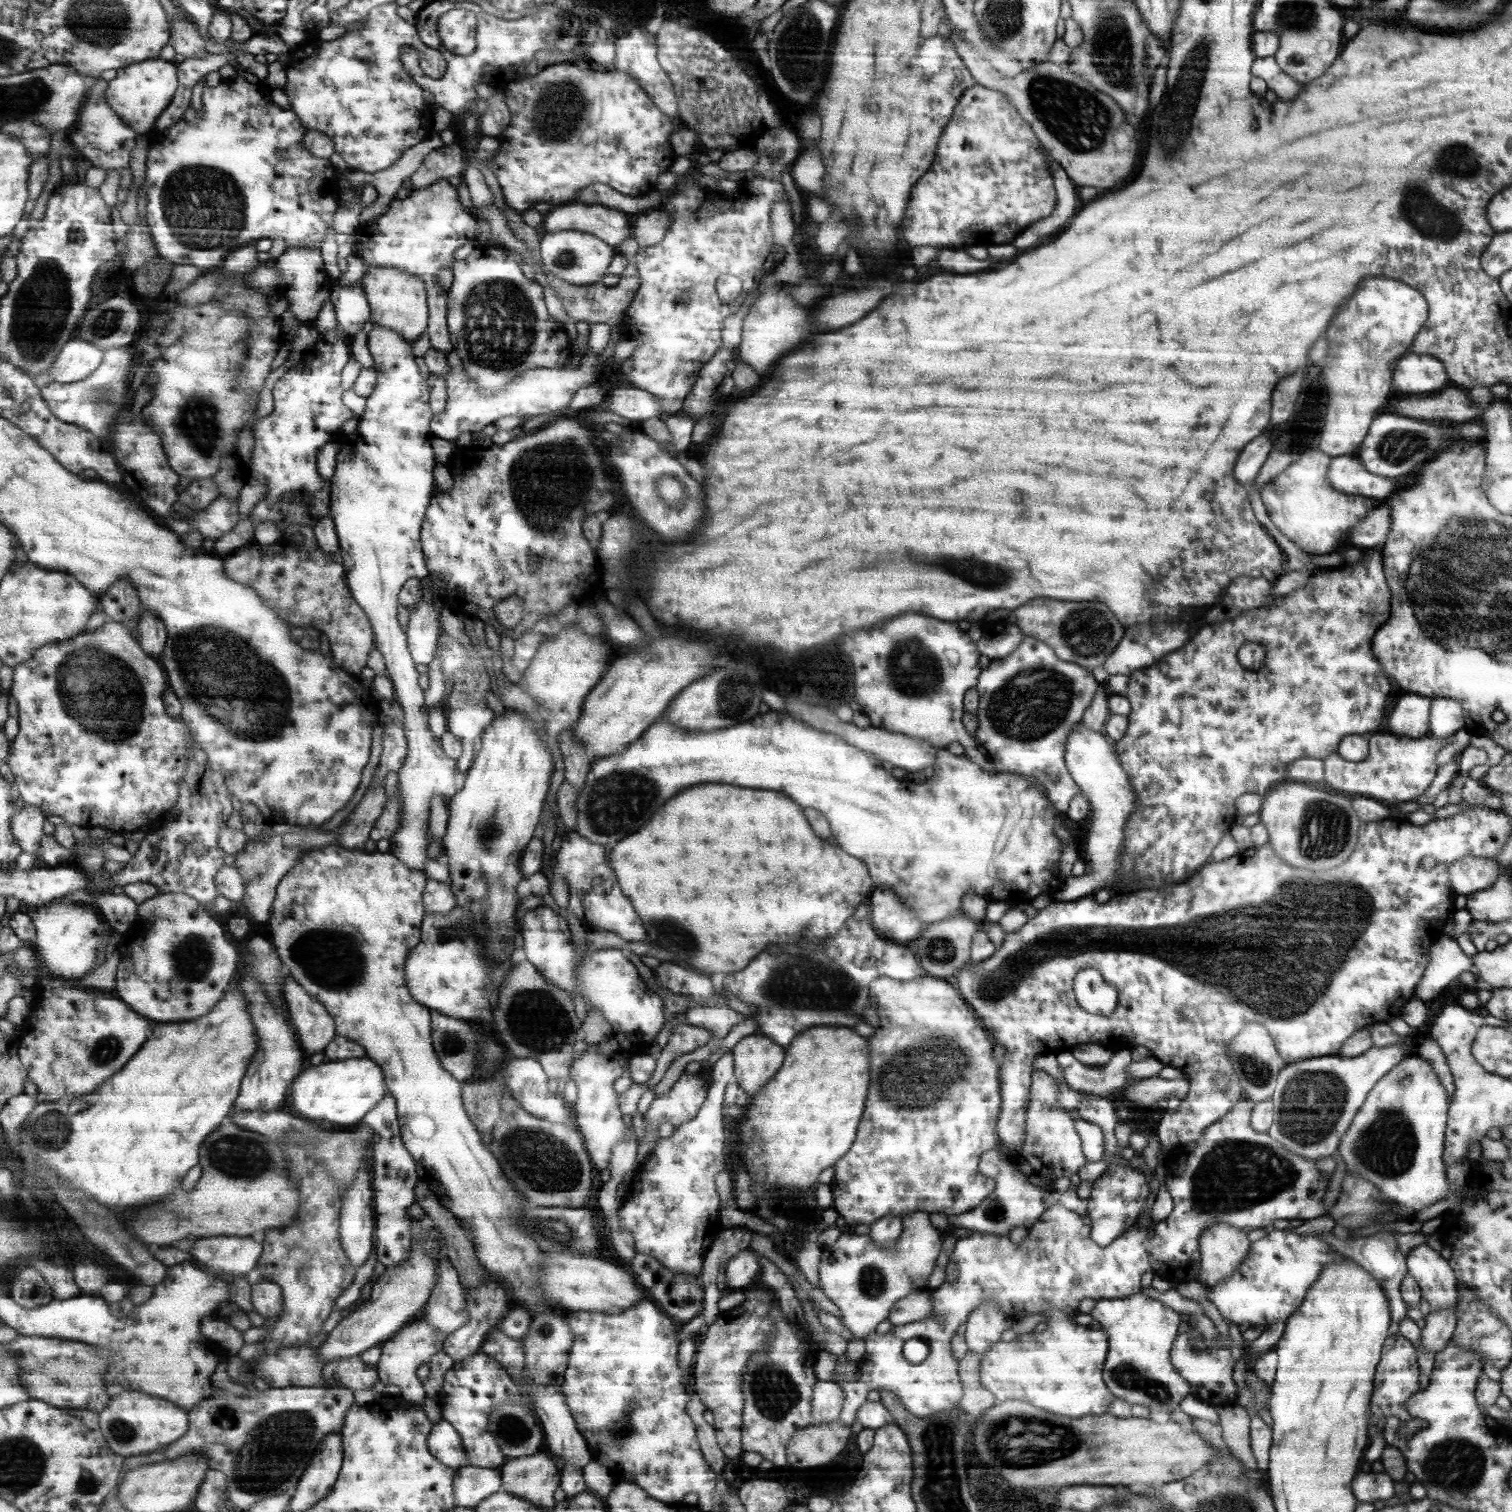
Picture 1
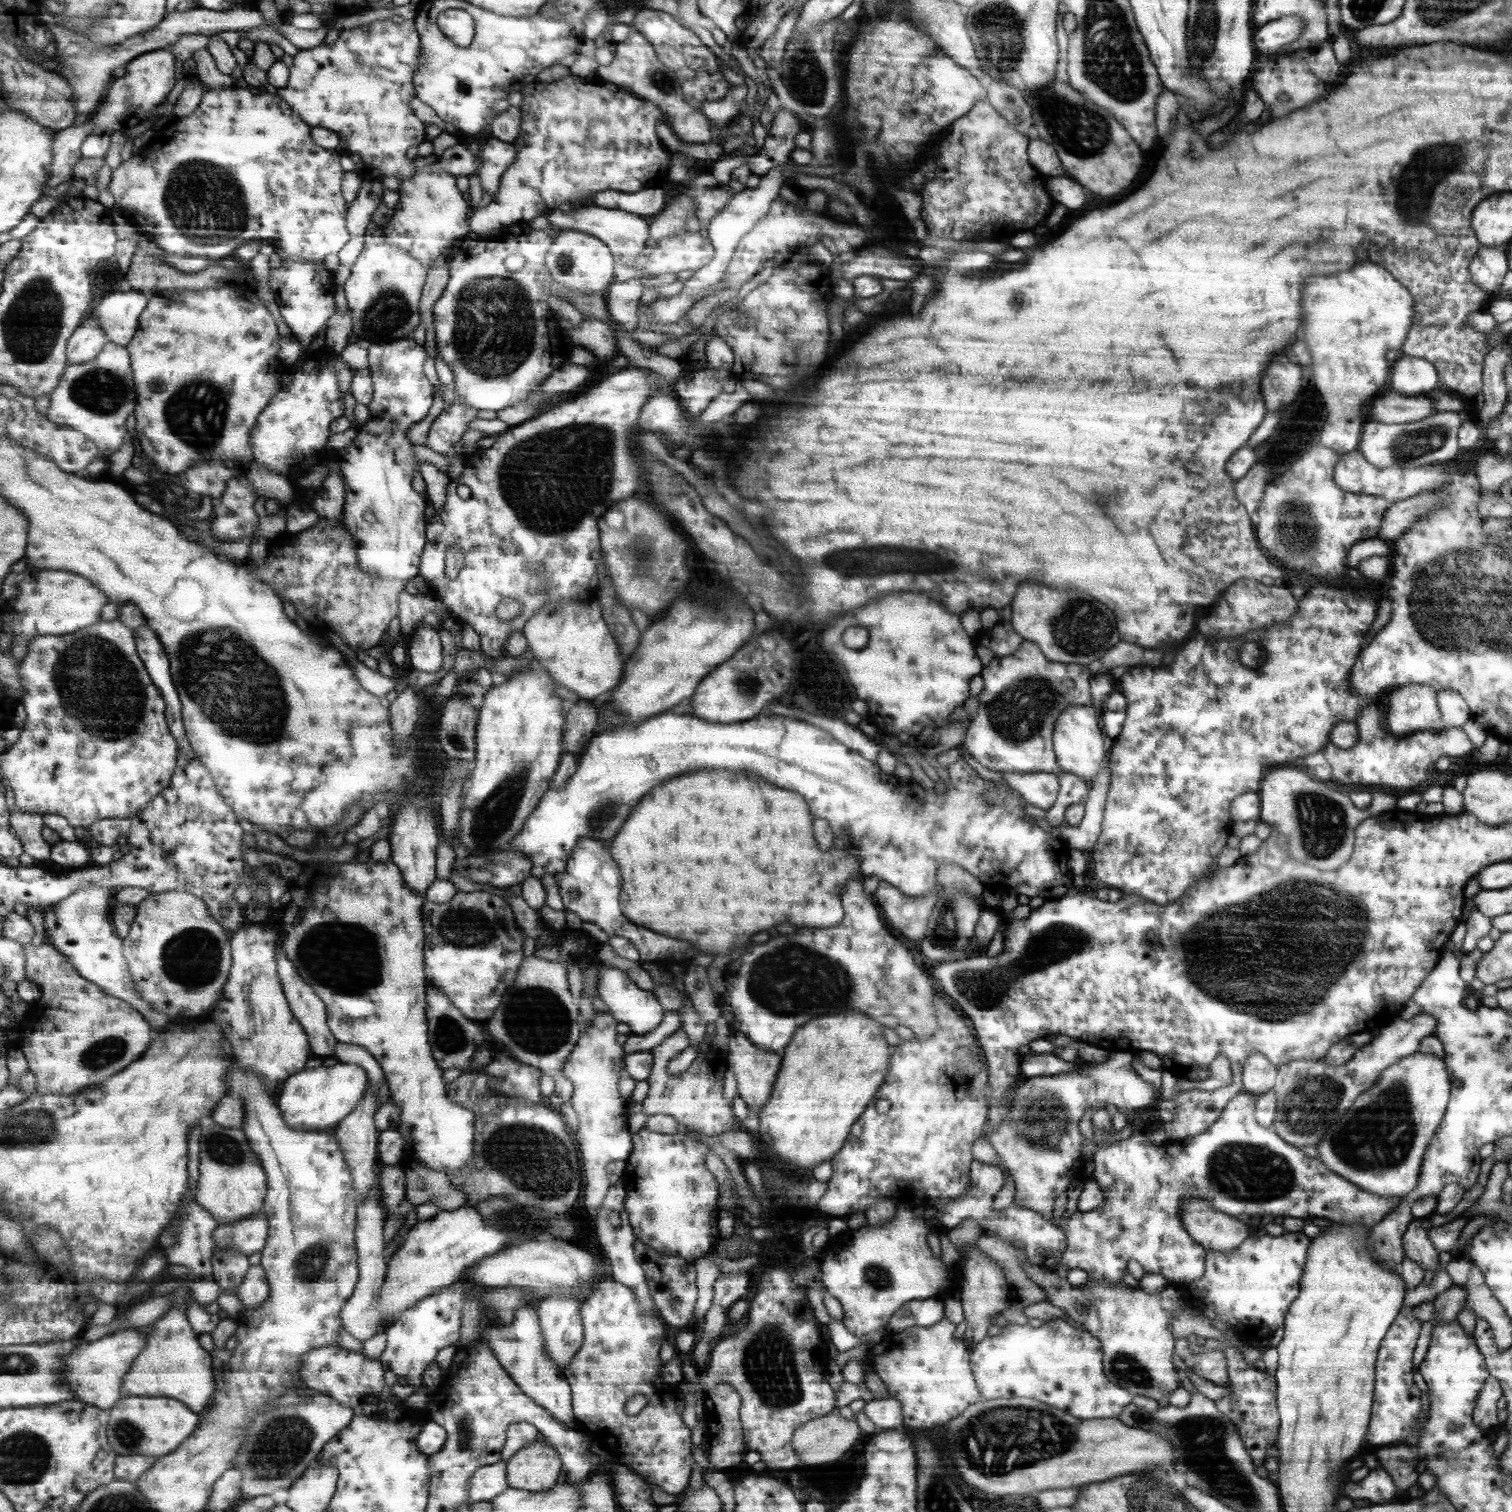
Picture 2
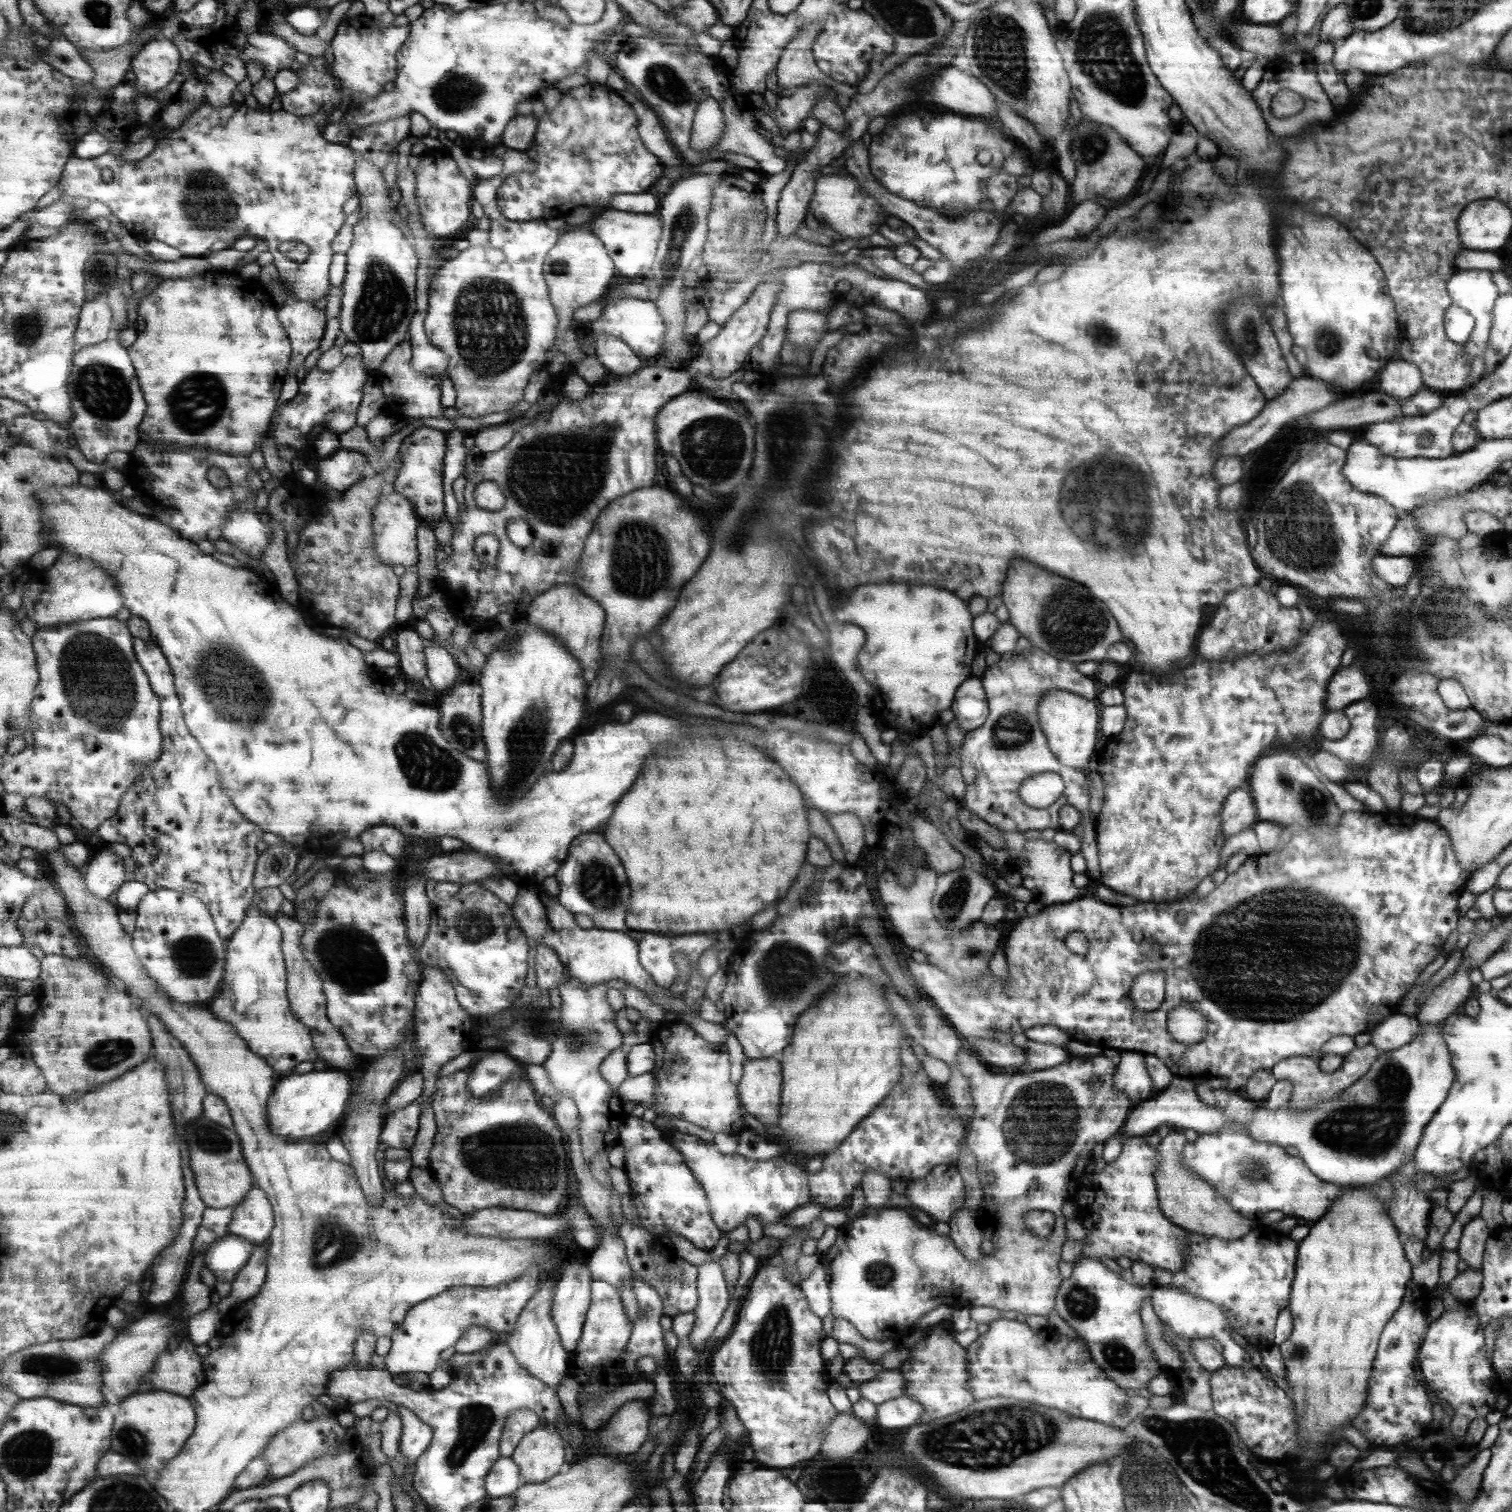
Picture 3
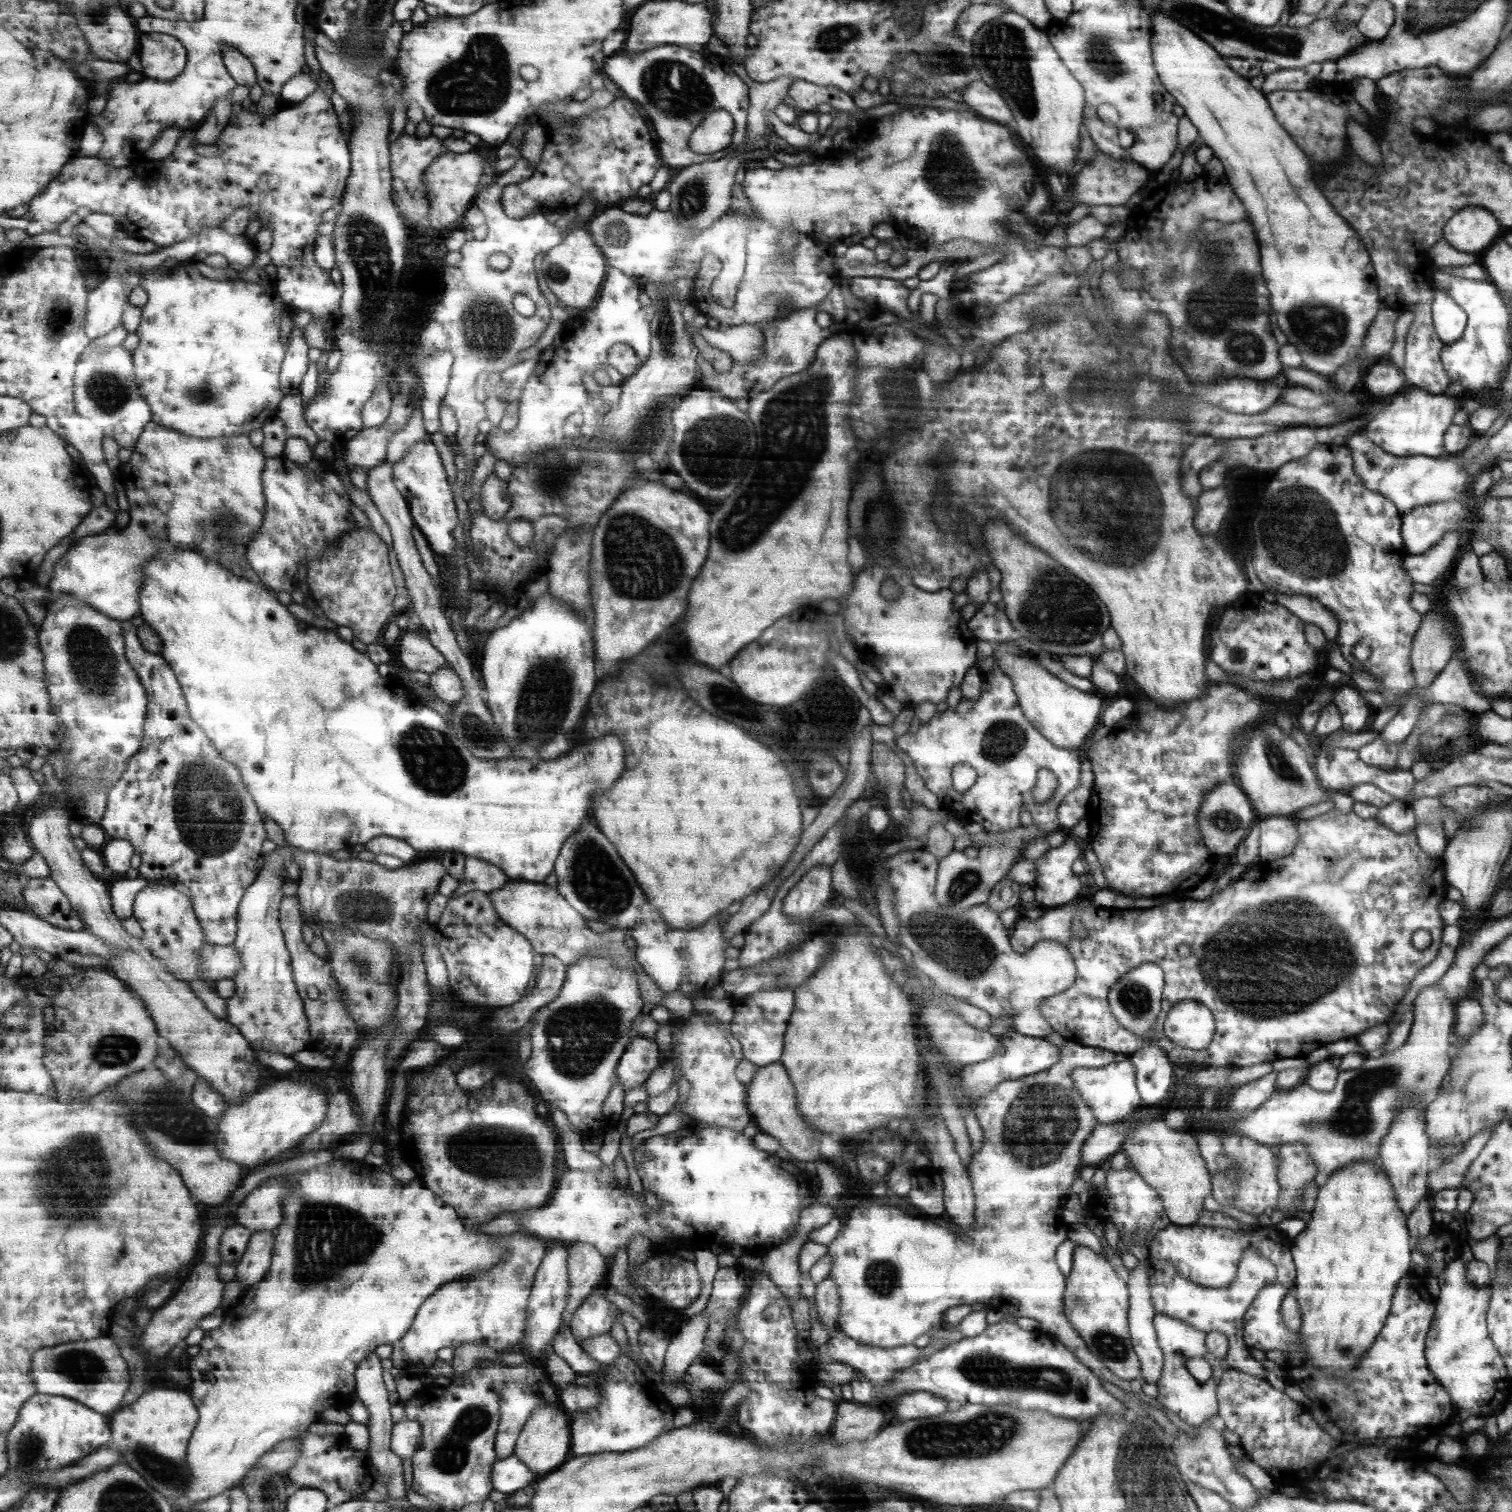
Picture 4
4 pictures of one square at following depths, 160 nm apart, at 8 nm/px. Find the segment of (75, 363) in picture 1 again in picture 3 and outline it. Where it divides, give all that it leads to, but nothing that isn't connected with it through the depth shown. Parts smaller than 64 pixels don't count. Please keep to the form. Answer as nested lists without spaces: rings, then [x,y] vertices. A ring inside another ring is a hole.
[[[108,293],[87,301],[80,314],[76,347],[95,346],[113,337],[113,309]]]

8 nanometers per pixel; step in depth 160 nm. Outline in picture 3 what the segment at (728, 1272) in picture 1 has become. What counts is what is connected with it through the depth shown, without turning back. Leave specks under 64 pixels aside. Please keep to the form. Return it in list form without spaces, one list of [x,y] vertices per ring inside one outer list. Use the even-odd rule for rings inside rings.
[[[715,1260],[697,1267],[697,1303],[694,1311],[693,1326],[688,1332],[688,1345],[696,1352],[704,1348],[713,1329],[729,1304],[727,1287],[721,1267]]]

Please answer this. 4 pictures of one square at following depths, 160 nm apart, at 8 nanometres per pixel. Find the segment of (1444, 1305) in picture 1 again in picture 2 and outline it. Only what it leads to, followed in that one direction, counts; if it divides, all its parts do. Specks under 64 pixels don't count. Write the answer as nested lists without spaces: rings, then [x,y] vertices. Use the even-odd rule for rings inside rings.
[[[1411,1217],[1402,1234],[1402,1249],[1405,1258],[1413,1261],[1422,1270],[1431,1270],[1433,1276],[1437,1270],[1437,1255],[1428,1231],[1421,1227],[1421,1220]]]

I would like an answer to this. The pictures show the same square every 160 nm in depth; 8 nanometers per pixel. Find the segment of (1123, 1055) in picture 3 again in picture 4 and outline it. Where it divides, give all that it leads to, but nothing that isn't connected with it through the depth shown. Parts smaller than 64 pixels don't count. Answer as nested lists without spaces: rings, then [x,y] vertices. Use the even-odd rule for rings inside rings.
[[[1129,1058],[1123,1062],[1111,1062],[1103,1068],[1080,1068],[1071,1072],[1072,1082],[1076,1084],[1085,1104],[1092,1109],[1096,1117],[1096,1124],[1113,1124],[1129,1118],[1141,1106],[1140,1094],[1136,1088],[1136,1068]]]

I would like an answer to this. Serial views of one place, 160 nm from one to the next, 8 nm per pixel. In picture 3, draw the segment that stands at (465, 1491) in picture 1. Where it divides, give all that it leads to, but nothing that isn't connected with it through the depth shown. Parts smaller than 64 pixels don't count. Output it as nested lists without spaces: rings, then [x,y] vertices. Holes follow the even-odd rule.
[[[501,1457],[493,1465],[492,1472],[487,1477],[488,1496],[491,1499],[511,1496],[526,1482],[526,1478],[521,1474],[520,1466],[513,1457]]]

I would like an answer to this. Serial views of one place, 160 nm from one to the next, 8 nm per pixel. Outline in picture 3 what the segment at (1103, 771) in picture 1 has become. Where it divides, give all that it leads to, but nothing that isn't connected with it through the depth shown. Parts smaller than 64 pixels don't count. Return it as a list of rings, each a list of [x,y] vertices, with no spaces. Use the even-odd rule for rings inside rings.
[[[1045,690],[1037,708],[1038,721],[1048,741],[1049,750],[1065,766],[1089,770],[1089,761],[1102,751],[1104,738],[1100,731],[1101,702],[1086,699],[1065,690]]]

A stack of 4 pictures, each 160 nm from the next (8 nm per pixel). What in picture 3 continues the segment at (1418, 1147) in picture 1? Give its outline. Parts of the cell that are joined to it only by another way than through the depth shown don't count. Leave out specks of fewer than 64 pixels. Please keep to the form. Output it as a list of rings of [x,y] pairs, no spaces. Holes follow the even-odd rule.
[[[1440,1024],[1419,1025],[1419,1032],[1411,1042],[1398,1050],[1380,1053],[1367,1072],[1343,1093],[1337,1094],[1337,1098],[1332,1097],[1329,1102],[1311,1105],[1302,1111],[1294,1111],[1289,1105],[1279,1105],[1272,1111],[1260,1106],[1248,1122],[1248,1134],[1261,1142],[1297,1148],[1296,1156],[1304,1160],[1308,1170],[1333,1186],[1373,1186],[1374,1182],[1387,1180],[1413,1157],[1424,1126],[1448,1097],[1455,1078],[1454,1069]]]

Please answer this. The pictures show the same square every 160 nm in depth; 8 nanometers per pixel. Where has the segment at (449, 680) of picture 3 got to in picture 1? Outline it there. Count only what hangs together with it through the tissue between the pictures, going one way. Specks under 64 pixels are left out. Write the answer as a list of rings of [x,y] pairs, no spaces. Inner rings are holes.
[[[419,600],[409,615],[407,625],[408,647],[412,651],[417,664],[431,664],[435,660],[435,652],[439,648],[439,610],[425,600]]]

